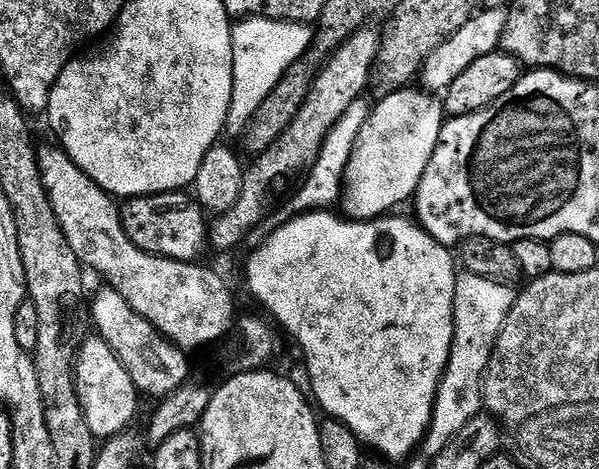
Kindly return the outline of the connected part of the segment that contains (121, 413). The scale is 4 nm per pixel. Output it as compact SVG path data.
M101 336L89 339L77 354L76 382L86 421L92 434L108 440L128 431L139 408L139 391L129 372Z

